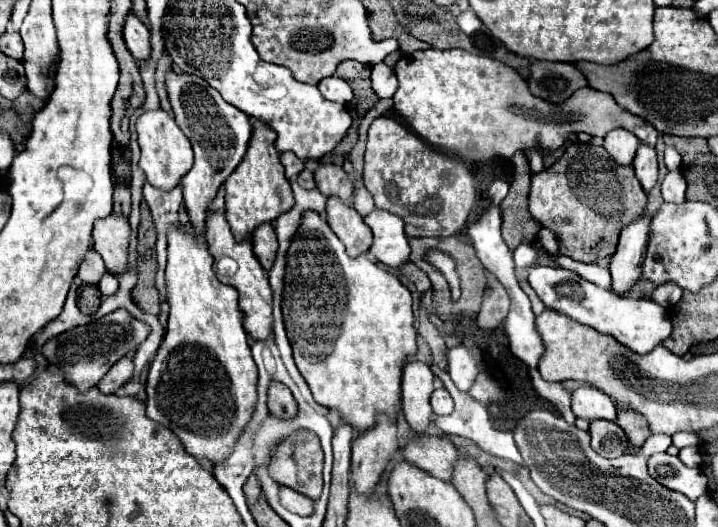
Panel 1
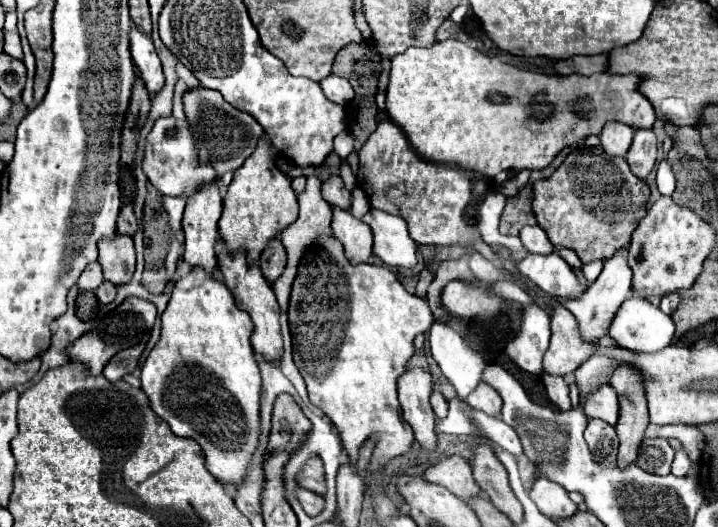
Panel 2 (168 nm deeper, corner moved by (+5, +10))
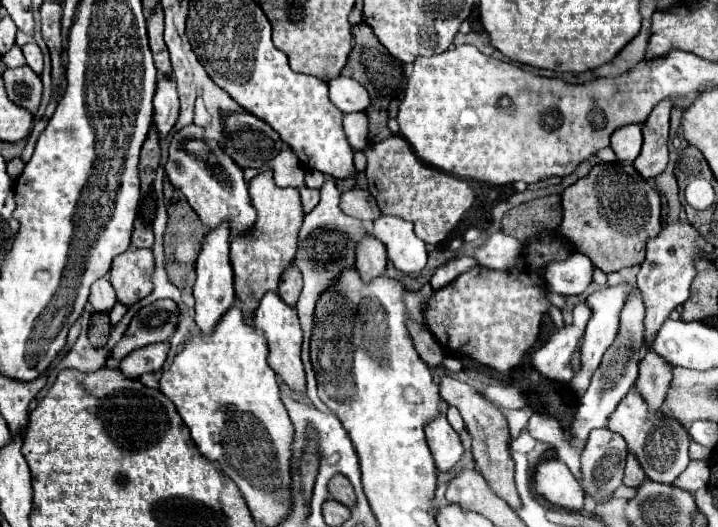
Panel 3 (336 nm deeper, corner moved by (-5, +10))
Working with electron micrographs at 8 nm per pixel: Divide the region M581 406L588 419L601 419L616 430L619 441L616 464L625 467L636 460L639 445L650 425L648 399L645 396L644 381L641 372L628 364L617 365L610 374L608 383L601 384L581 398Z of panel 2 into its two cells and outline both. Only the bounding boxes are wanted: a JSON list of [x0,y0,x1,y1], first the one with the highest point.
[[608,364,650,467],[581,383,619,426]]

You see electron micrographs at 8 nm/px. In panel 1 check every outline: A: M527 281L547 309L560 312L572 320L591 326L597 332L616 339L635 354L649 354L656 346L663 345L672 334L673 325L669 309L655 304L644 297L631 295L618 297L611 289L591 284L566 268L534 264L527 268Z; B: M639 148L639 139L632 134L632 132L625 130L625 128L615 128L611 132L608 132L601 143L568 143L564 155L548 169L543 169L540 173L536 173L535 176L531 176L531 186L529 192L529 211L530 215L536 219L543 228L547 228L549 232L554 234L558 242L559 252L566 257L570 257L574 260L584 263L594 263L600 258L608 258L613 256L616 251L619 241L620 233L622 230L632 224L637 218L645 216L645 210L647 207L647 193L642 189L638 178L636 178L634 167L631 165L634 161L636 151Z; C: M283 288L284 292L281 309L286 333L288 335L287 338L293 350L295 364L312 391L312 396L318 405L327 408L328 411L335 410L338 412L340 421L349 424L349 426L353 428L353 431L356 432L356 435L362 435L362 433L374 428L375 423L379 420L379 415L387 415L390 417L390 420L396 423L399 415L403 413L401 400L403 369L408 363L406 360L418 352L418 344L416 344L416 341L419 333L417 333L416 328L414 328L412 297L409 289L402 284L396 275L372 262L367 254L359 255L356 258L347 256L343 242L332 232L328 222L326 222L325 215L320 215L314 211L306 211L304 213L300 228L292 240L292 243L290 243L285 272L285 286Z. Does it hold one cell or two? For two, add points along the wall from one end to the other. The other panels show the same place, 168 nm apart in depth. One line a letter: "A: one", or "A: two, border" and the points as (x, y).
A: one
B: two, border (601, 142), (603, 148), (614, 160), (621, 164), (630, 165)
C: one

